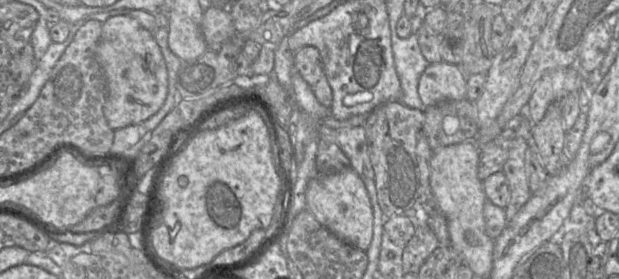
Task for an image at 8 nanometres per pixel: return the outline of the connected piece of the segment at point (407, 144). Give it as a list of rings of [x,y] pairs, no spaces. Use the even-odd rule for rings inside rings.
[[[400,101],[384,103],[367,115],[364,128],[368,152],[375,174],[378,203],[386,219],[402,215],[418,201],[420,167],[416,146],[424,122],[424,111],[410,108]]]

